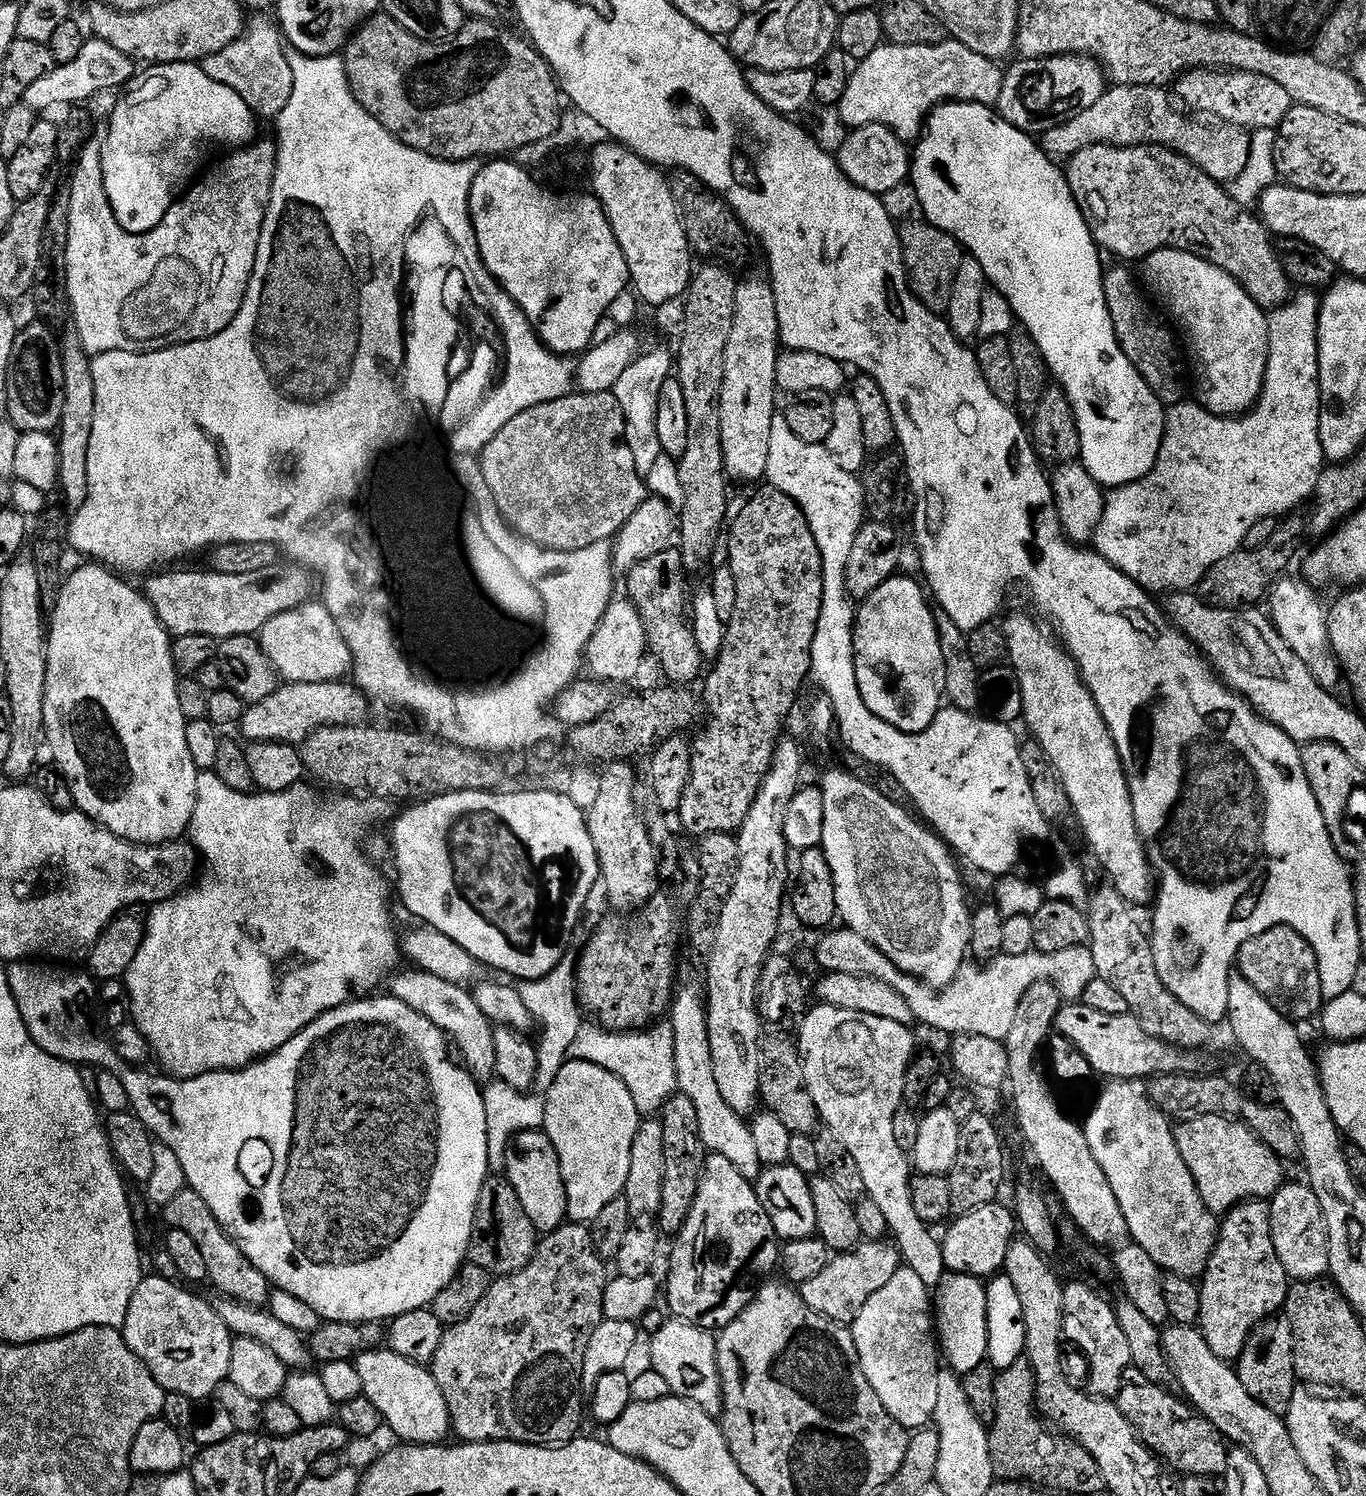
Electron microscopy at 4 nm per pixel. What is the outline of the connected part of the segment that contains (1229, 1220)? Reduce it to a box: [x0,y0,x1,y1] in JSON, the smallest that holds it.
[1198,1200,1290,1362]

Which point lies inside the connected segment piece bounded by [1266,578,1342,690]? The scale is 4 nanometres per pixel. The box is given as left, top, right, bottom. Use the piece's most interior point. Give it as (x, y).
(1299, 619)

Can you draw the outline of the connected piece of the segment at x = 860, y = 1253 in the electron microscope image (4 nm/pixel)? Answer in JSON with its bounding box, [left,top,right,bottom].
[802,1240,901,1325]

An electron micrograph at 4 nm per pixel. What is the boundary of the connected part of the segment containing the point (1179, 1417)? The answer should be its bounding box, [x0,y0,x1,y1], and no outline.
[1114,1367,1230,1477]

